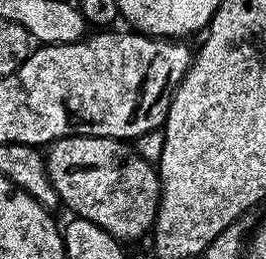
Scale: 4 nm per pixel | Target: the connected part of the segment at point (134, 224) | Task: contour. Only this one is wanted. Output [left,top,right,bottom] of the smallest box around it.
[46,135,160,239]

